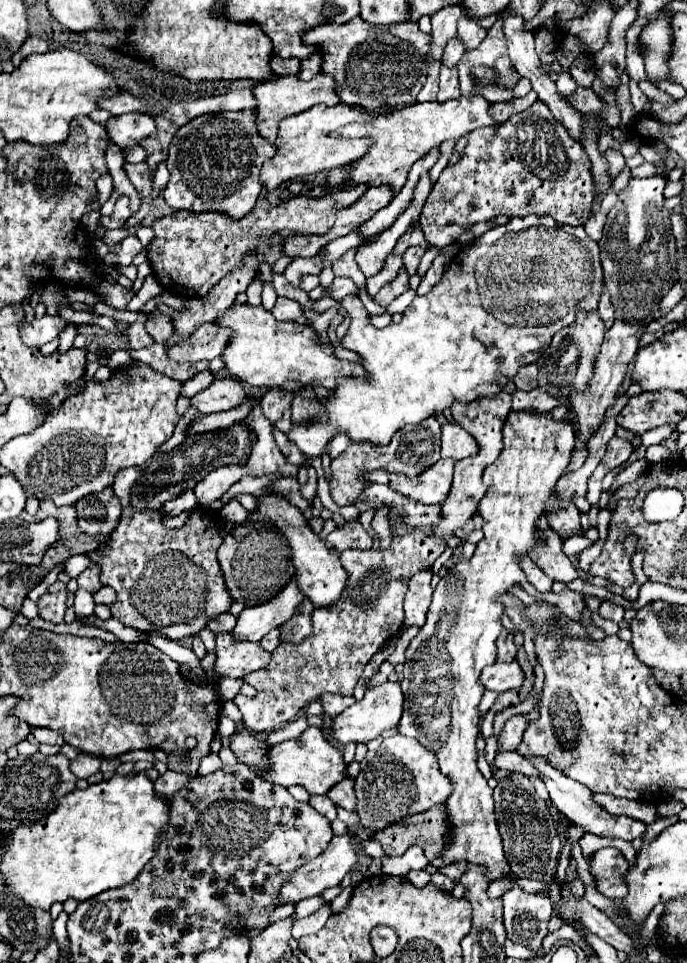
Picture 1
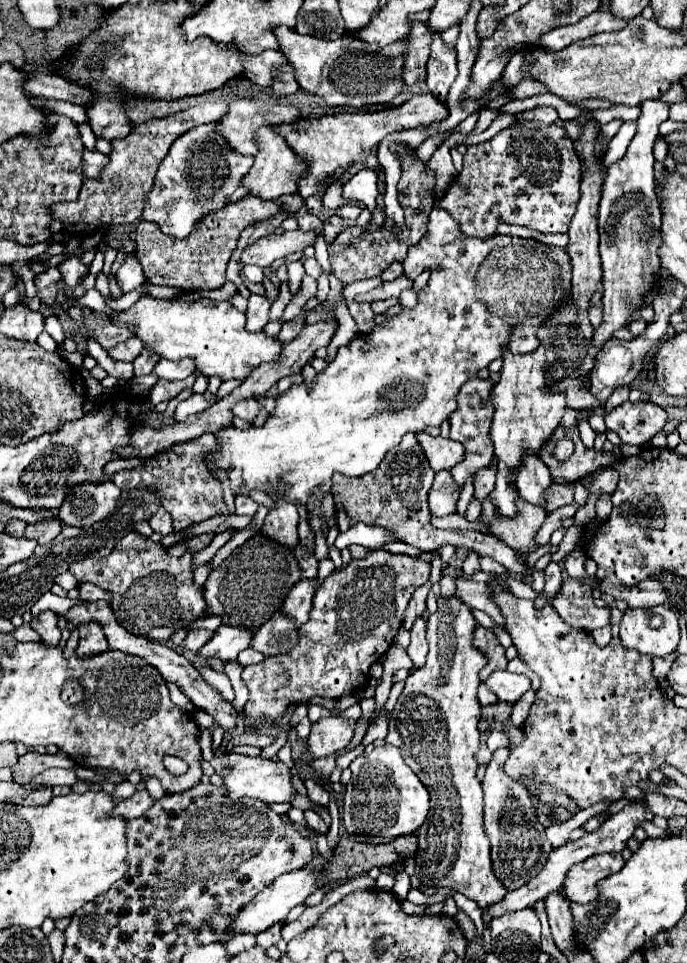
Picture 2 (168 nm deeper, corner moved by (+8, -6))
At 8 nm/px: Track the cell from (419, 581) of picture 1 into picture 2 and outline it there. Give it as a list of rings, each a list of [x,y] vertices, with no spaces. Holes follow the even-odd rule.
[[[417,616],[413,626],[411,626],[411,644],[407,648],[407,654],[409,658],[413,660],[415,668],[423,666],[425,664],[425,656],[427,656],[427,640],[425,640],[425,620],[423,616]]]

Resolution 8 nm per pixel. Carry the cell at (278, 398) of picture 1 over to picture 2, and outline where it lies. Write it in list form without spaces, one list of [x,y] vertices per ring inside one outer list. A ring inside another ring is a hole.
[[[253,398],[253,400],[245,400],[245,402],[237,404],[237,406],[233,408],[233,414],[235,414],[237,418],[243,418],[243,420],[247,420],[247,422],[253,422],[261,408],[263,408],[263,404],[259,402],[259,398]]]

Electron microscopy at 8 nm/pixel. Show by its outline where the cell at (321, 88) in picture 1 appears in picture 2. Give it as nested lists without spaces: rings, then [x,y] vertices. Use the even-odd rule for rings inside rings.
[[[243,98],[229,104],[227,116],[219,120],[219,132],[223,132],[237,152],[255,156],[259,152],[255,136],[261,126],[293,124],[299,118],[301,112],[293,106],[267,106],[259,98]]]

